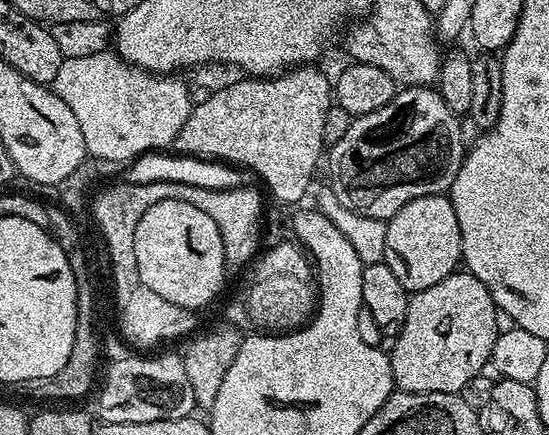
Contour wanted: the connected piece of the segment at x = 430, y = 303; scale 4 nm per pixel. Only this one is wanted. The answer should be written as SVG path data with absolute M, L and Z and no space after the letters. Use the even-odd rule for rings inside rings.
M467 269L453 271L438 281L438 285L430 285L430 289L411 292L404 324L394 335L396 344L392 347L392 363L390 359L391 382L396 383L395 386L401 391L459 393L471 378L489 366L498 334L496 315L498 308L488 287L482 285L482 281L478 281L478 277L474 277Z

